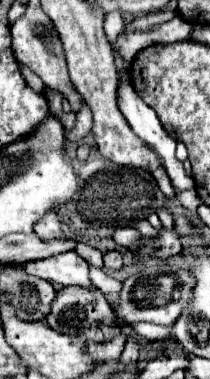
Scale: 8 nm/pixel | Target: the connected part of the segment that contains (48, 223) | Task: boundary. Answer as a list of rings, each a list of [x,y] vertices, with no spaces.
[[[48,212],[42,220],[36,222],[34,226],[34,232],[44,240],[54,240],[54,238],[60,238],[62,236],[62,230],[60,230],[60,220],[56,216],[56,212]]]

